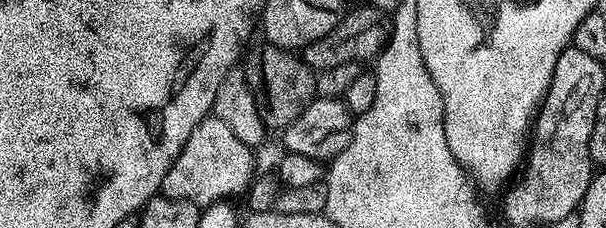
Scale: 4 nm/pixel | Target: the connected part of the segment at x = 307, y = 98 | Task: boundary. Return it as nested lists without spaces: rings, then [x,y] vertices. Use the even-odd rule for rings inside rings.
[[[266,44],[265,49],[244,58],[243,68],[247,83],[257,97],[259,119],[266,130],[284,131],[317,97],[317,79],[314,70],[305,64],[296,52]]]

